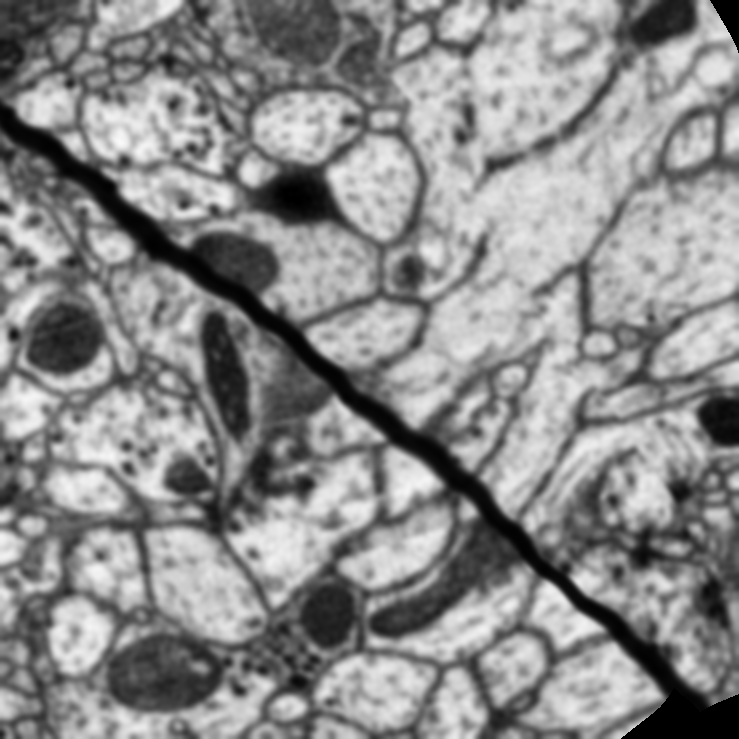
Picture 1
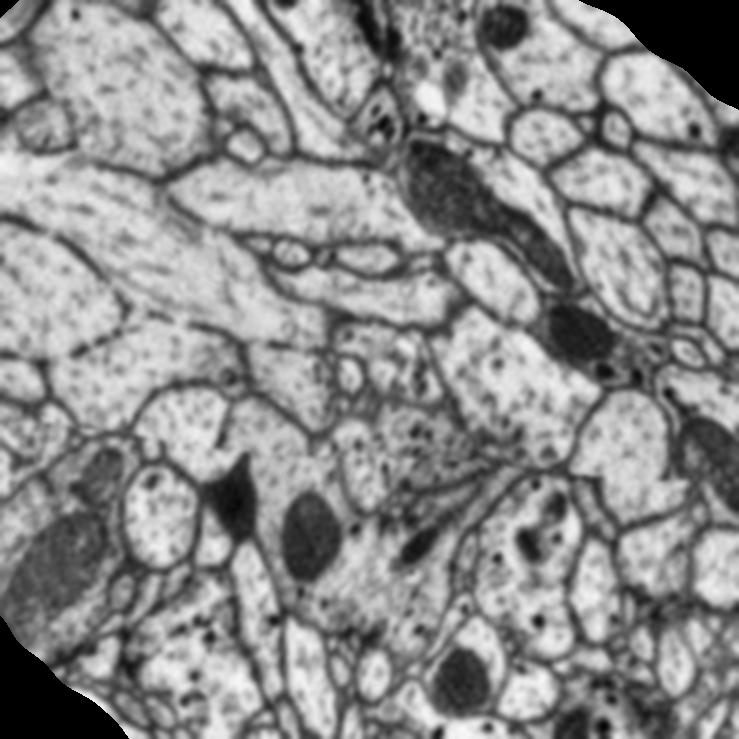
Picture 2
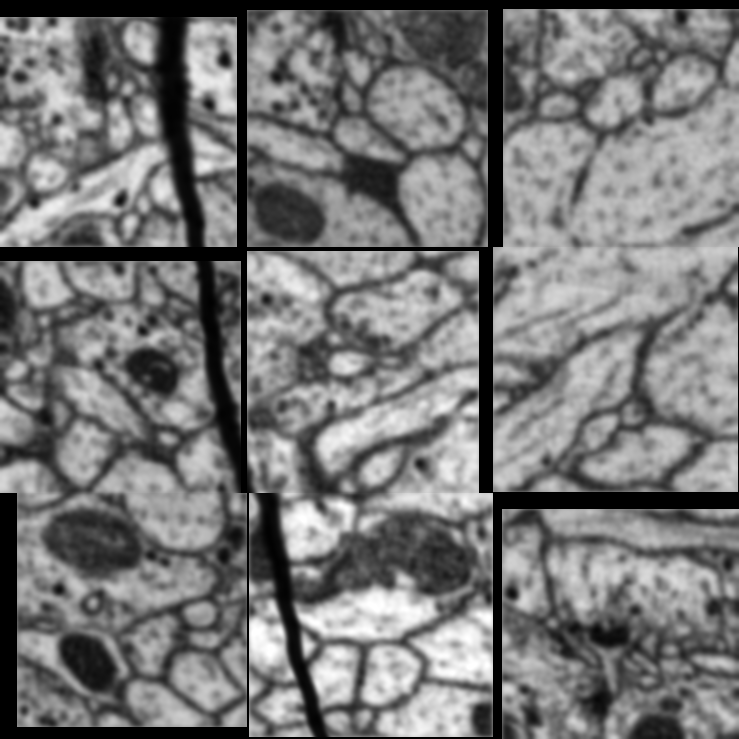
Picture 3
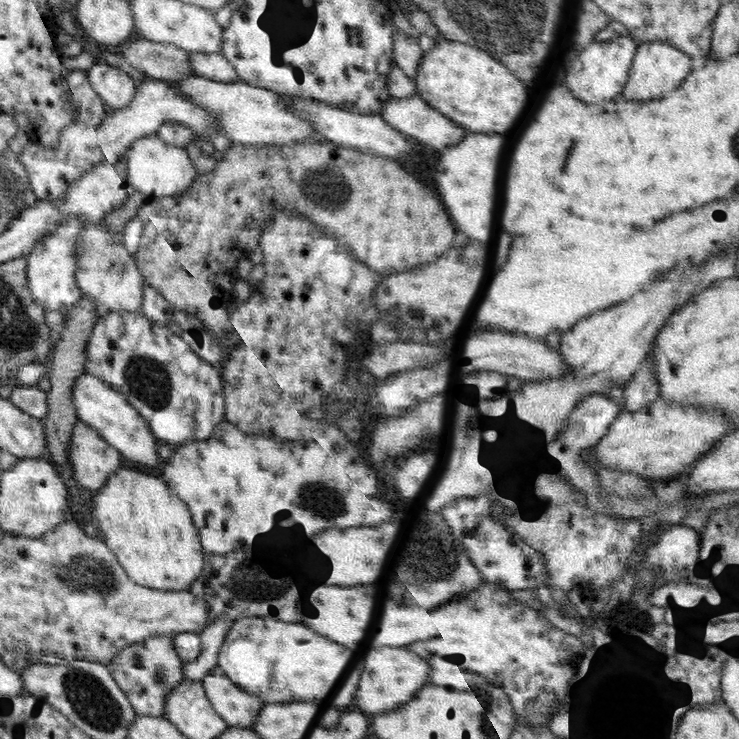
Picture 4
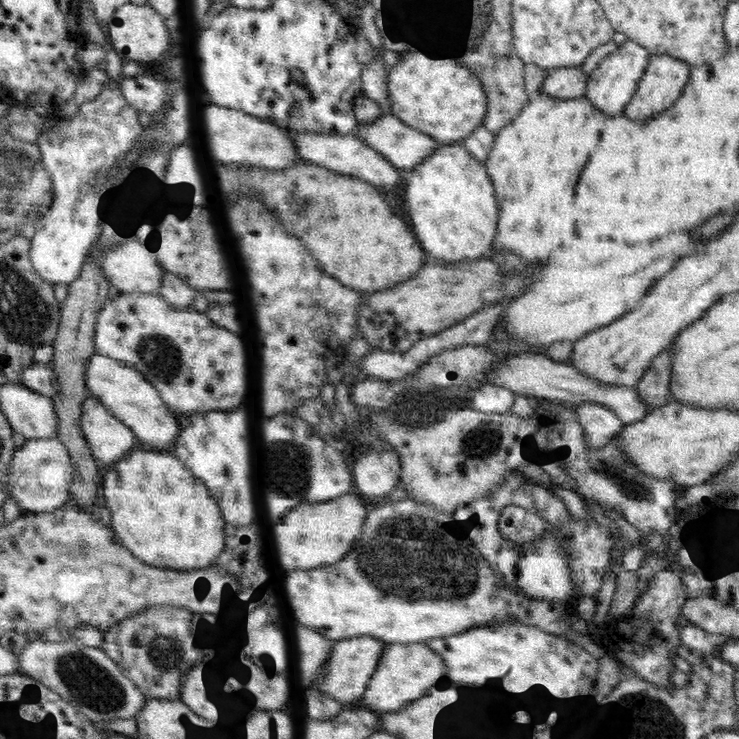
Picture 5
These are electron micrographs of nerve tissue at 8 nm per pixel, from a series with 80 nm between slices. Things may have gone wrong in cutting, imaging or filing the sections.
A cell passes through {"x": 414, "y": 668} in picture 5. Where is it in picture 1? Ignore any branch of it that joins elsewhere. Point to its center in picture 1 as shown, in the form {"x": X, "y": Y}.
{"x": 514, "y": 666}

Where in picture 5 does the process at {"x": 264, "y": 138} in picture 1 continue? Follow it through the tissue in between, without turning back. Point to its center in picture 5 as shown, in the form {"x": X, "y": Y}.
{"x": 434, "y": 92}

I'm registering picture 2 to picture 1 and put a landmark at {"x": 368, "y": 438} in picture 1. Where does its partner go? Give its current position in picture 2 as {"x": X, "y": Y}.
{"x": 432, "y": 360}

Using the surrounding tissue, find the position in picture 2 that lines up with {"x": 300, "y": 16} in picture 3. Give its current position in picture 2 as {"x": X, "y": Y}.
{"x": 137, "y": 657}

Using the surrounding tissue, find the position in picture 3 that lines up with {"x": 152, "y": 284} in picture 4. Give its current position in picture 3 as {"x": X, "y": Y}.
{"x": 153, "y": 277}

